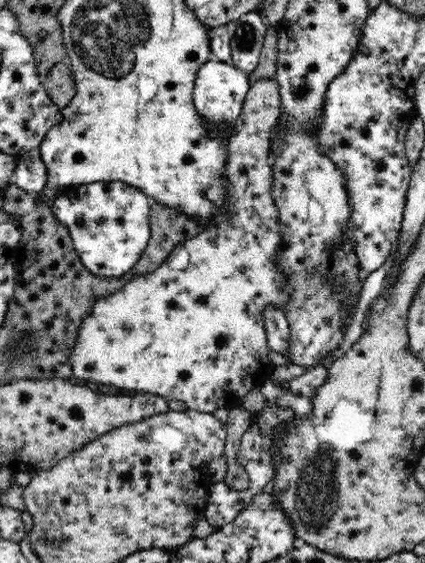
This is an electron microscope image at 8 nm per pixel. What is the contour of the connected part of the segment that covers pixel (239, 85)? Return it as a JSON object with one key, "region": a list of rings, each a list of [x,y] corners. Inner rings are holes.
{"region":[[[210,59],[198,67],[195,72],[195,81],[192,91],[195,113],[201,117],[201,124],[205,127],[205,135],[209,139],[222,139],[230,135],[235,120],[242,111],[242,105],[250,84],[244,70],[232,65],[230,62],[223,62]]]}

